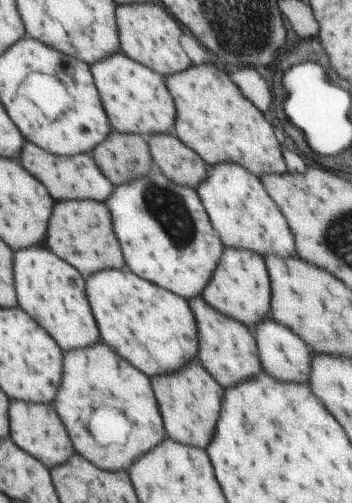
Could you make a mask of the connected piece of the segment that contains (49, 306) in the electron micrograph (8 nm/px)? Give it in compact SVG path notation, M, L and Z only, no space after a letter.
M27 247L25 251L17 251L17 299L21 299L19 305L25 307L29 315L39 323L45 323L53 339L62 349L65 347L63 353L99 341L99 331L85 295L83 275L47 247Z

